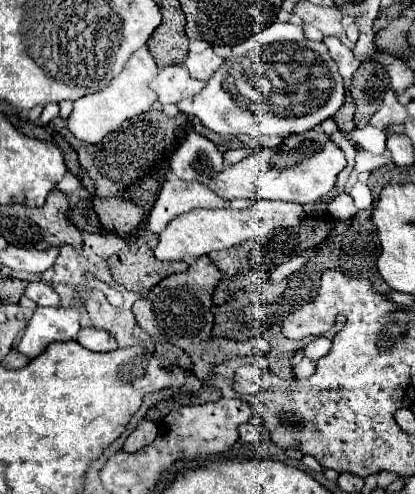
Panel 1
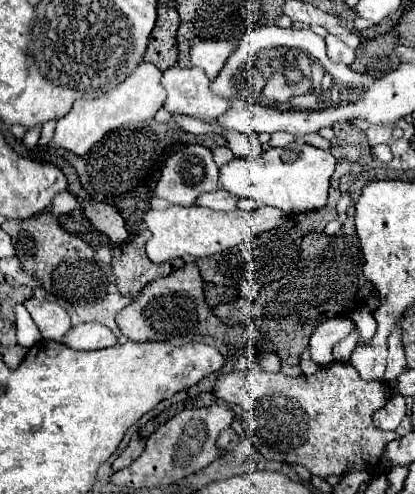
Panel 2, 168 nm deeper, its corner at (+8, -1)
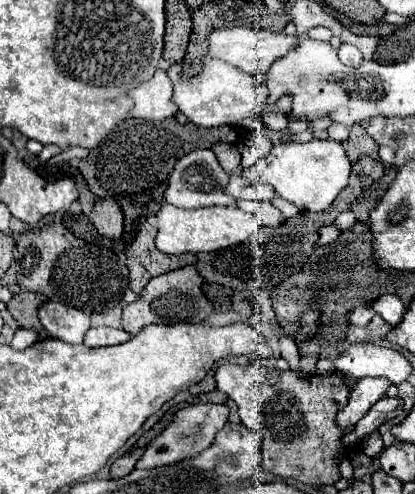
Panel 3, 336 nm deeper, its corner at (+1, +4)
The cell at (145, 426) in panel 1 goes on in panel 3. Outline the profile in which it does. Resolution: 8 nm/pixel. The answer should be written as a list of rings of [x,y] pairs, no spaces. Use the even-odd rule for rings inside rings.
[[[135,448],[133,452],[129,452],[129,454],[121,456],[119,460],[115,460],[115,462],[111,464],[109,478],[123,478],[123,476],[127,476],[127,474],[135,468],[137,460],[141,458],[141,454],[143,454],[143,448]]]

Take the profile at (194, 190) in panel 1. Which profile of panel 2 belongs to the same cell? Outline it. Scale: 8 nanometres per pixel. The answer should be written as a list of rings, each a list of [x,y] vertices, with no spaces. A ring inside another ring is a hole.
[[[218,189],[218,191],[212,191],[212,193],[202,193],[196,199],[196,205],[208,207],[208,209],[214,209],[214,211],[234,211],[236,209],[236,201],[238,199],[232,197],[228,191]]]

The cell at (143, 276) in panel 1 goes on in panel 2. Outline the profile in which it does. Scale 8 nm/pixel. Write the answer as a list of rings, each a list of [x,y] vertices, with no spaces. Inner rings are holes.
[[[142,231],[134,235],[128,243],[116,245],[112,249],[112,269],[116,275],[116,285],[124,297],[136,297],[146,283],[166,277],[184,265],[182,259],[160,265],[152,263],[144,251],[148,239],[150,231]]]

